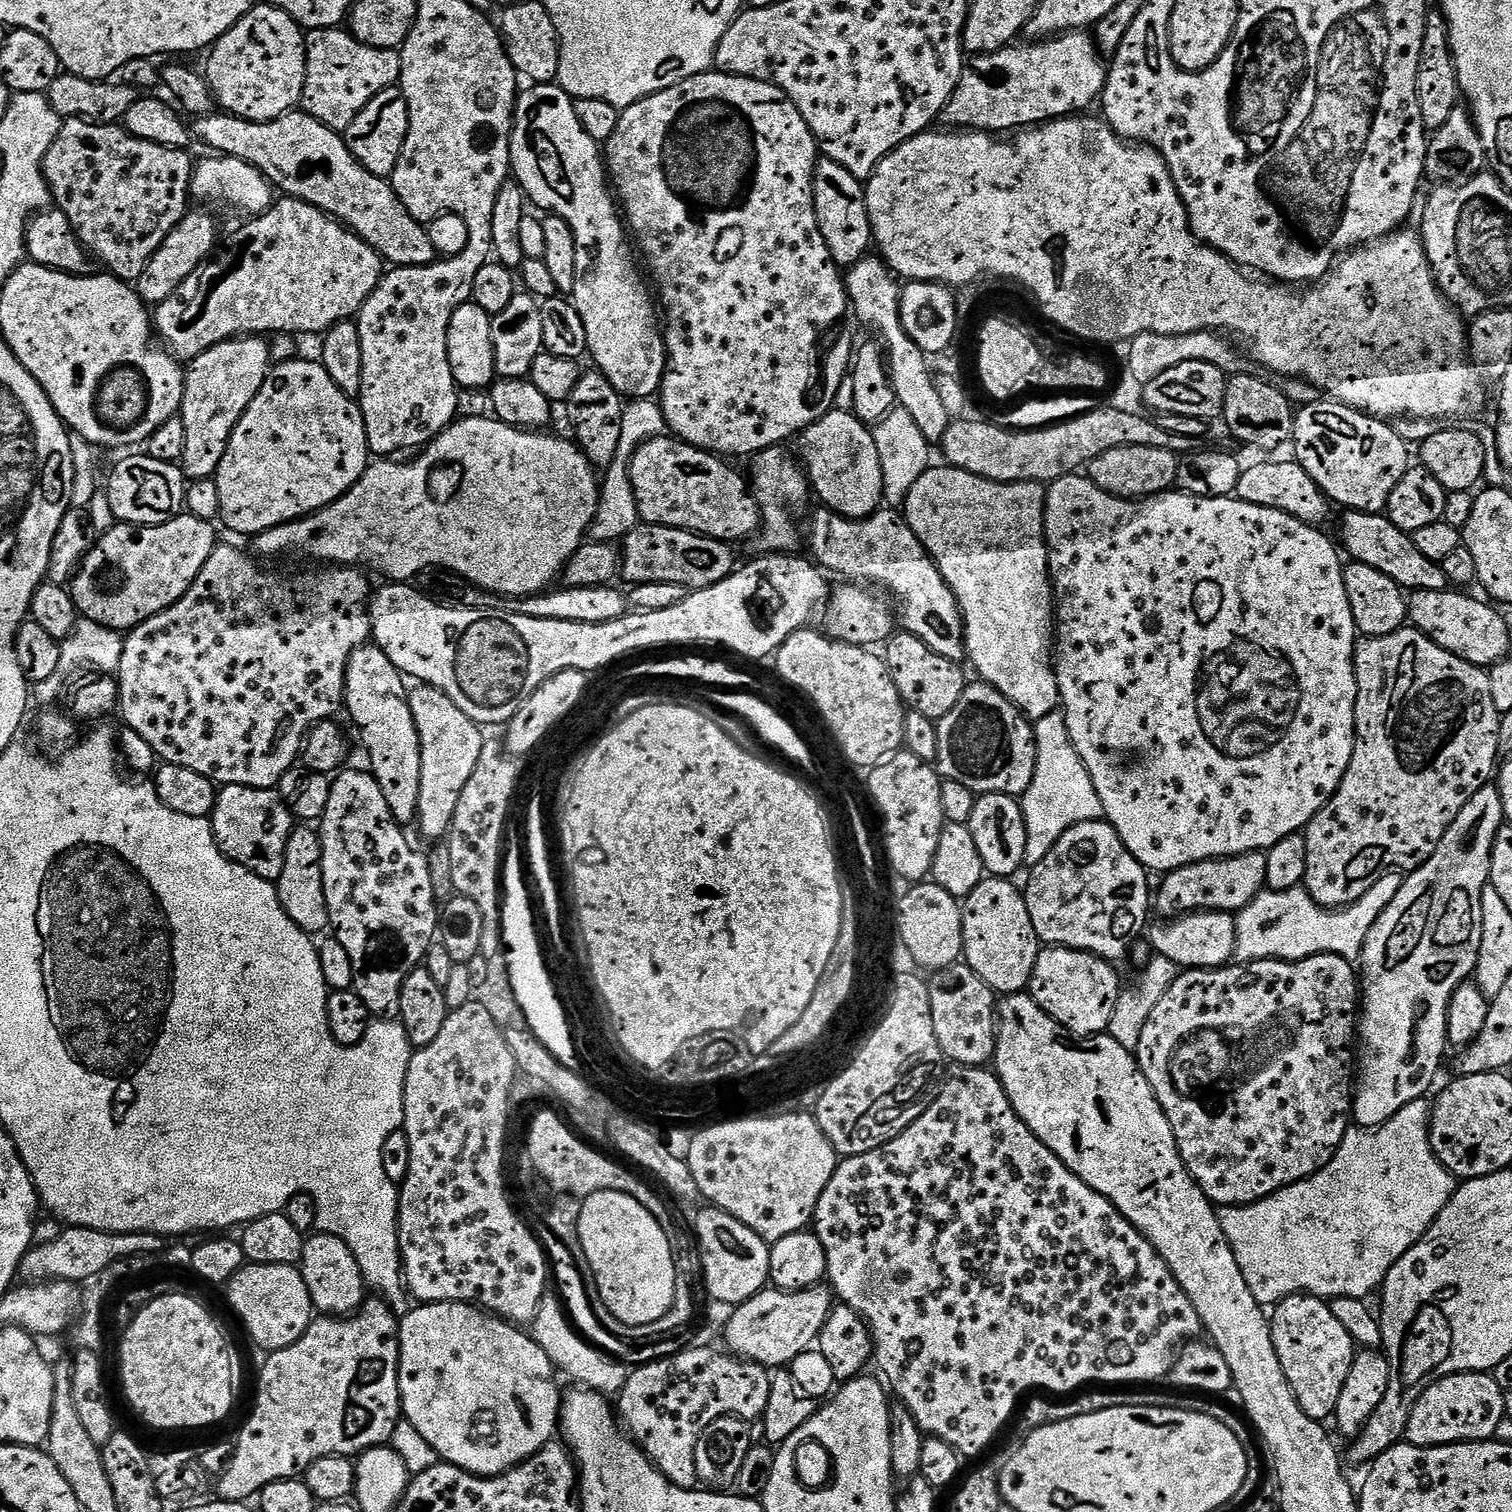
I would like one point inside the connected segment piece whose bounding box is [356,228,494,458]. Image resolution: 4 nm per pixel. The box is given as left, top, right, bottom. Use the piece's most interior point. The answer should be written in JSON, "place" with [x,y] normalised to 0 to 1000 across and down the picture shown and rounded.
{"place":[270,263]}

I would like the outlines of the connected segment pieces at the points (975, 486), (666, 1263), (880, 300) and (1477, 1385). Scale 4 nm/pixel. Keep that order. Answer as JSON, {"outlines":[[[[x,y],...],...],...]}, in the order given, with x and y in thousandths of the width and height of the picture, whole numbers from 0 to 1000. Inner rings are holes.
{"outlines":[[[[624,308],[624,310],[614,309],[604,319],[601,329],[597,334],[597,341],[601,345],[601,347],[604,351],[604,353],[611,360],[611,363],[616,368],[620,373],[623,382],[628,386],[633,398],[635,399],[635,405],[638,409],[638,427],[639,434],[646,441],[646,444],[650,452],[659,455],[663,460],[671,464],[673,468],[685,478],[688,476],[692,472],[699,470],[702,468],[701,454],[698,448],[697,438],[697,427],[698,425],[698,405],[697,404],[697,387],[696,379],[693,378],[693,356],[690,354],[690,333],[692,332],[692,323],[690,319],[685,317],[674,317],[672,320],[661,320],[657,317],[650,317],[648,315],[642,313],[636,310]]],[[[396,788],[386,792],[385,803],[382,806],[382,816],[385,819],[385,827],[390,832],[393,840],[394,853],[398,856],[403,869],[417,877],[427,877],[437,873],[444,866],[448,856],[447,852],[447,833],[444,831],[442,815],[420,792],[413,788]]],[[[572,171],[568,172],[564,177],[560,178],[560,190],[563,206],[571,214],[582,220],[581,224],[586,228],[586,239],[589,243],[590,256],[593,259],[595,269],[604,275],[610,287],[614,292],[624,292],[627,284],[628,276],[625,267],[620,261],[618,246],[614,244],[614,236],[604,227],[597,217],[595,209],[597,188],[584,171]]],[[[965,907],[961,910],[954,911],[950,915],[947,915],[937,927],[934,937],[931,941],[931,954],[938,958],[950,958],[954,955],[964,955],[970,952],[987,952],[993,942],[995,941],[995,925],[995,919],[991,917],[987,909],[979,907]]]]}

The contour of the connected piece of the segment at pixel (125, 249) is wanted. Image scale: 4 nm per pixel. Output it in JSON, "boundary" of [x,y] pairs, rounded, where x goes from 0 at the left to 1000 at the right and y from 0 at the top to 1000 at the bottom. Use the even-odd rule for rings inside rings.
{"boundary":[[[45,78],[40,81],[38,91],[34,95],[33,99],[30,102],[30,104],[29,105],[29,118],[32,120],[33,130],[36,133],[36,137],[45,142],[45,146],[48,151],[50,153],[50,157],[56,161],[59,167],[64,173],[66,171],[71,177],[69,178],[73,182],[78,183],[83,187],[89,187],[97,179],[99,171],[104,165],[104,163],[107,163],[107,160],[111,157],[112,152],[115,152],[115,149],[118,149],[118,147],[122,144],[122,141],[125,140],[126,135],[124,135],[124,132],[126,133],[128,108],[128,106],[124,106],[124,102],[124,100],[118,98],[110,98],[106,95],[97,94],[94,91],[87,90],[84,85],[80,83],[79,81],[64,82],[62,79]]]}

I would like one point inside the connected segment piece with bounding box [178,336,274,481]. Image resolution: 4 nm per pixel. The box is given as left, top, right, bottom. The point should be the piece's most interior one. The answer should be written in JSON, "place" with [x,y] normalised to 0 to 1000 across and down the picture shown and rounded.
{"place":[145,255]}

